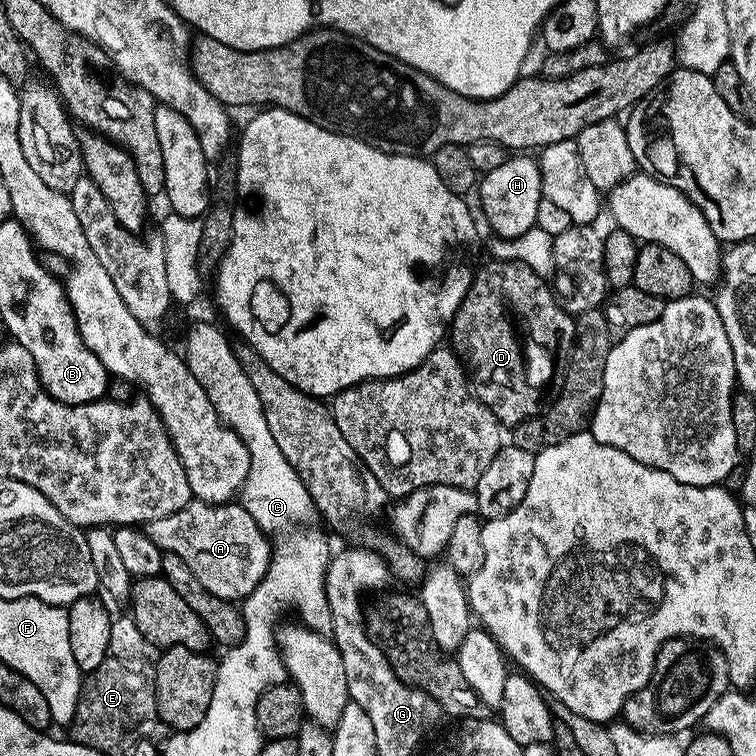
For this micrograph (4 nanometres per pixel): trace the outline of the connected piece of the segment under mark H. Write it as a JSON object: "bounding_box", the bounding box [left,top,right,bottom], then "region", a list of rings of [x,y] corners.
{"bounding_box":[479,154,544,238],"region":[[[528,154],[511,155],[496,170],[486,172],[479,181],[480,206],[492,231],[499,238],[522,236],[535,227],[538,202],[544,198],[541,190],[540,163]]]}

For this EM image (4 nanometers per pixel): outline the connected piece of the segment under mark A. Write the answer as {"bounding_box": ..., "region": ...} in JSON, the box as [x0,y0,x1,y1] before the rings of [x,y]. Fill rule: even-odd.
{"bounding_box":[146,498,272,601],"region":[[[193,498],[182,510],[166,518],[154,518],[146,525],[146,531],[163,553],[178,554],[194,570],[194,578],[223,600],[243,601],[262,582],[272,561],[269,537],[239,502],[207,504]]]}

